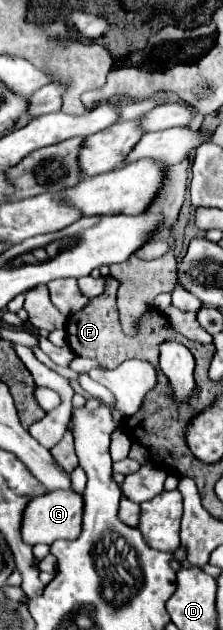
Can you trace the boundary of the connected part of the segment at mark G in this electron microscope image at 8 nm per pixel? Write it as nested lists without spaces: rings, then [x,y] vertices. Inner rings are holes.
[[[48,491],[42,497],[34,497],[24,511],[22,539],[30,545],[52,545],[58,539],[74,539],[82,529],[82,495],[74,491]]]

